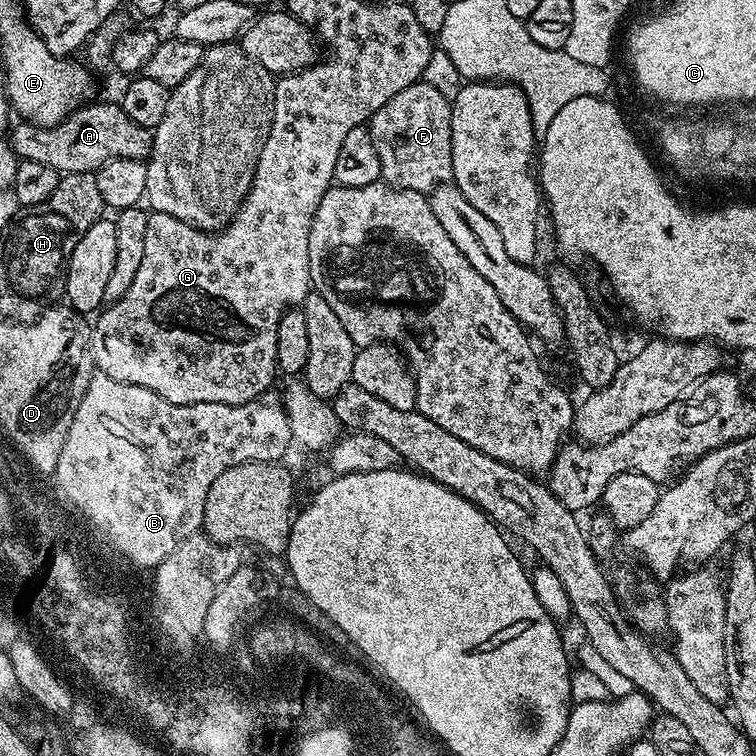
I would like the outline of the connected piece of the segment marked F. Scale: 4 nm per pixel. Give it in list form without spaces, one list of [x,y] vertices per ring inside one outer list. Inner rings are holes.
[[[424,83],[411,84],[406,86],[406,90],[394,94],[394,98],[390,98],[390,102],[382,106],[382,110],[373,114],[367,130],[378,150],[380,180],[394,188],[428,194],[433,188],[452,180],[452,131],[450,130],[452,105],[447,95],[444,97],[434,85]]]

